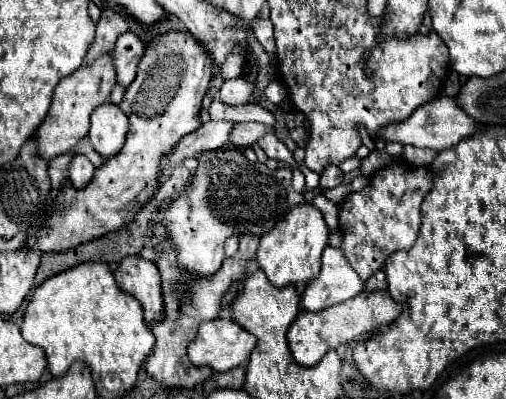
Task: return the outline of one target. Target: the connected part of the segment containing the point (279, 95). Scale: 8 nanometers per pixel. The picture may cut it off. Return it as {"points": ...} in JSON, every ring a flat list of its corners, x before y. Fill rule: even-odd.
{"points":[[271,80,269,86,263,90,263,94,265,94,265,98,269,98,269,102,273,102,275,106,279,106,281,100,287,96,287,90,285,90,285,86,281,82]]}

